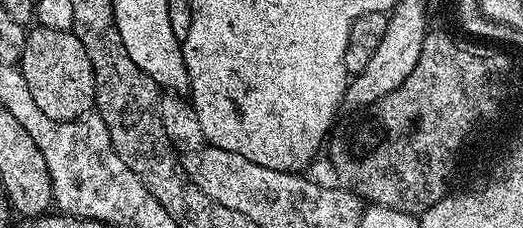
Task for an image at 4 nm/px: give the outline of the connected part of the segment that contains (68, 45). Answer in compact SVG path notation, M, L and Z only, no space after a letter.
M32 26L27 32L25 49L17 66L25 77L25 85L29 85L29 94L33 96L33 101L37 101L37 109L41 109L45 117L57 123L68 123L70 119L78 119L94 108L93 65L89 61L89 53L85 53L85 45L81 45L74 30Z

